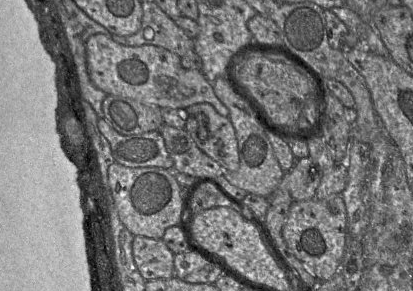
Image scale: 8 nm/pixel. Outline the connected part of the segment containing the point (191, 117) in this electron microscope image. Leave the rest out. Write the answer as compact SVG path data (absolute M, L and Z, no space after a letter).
M209 103L186 108L185 130L197 147L228 171L239 169L235 129L228 117L220 115Z

